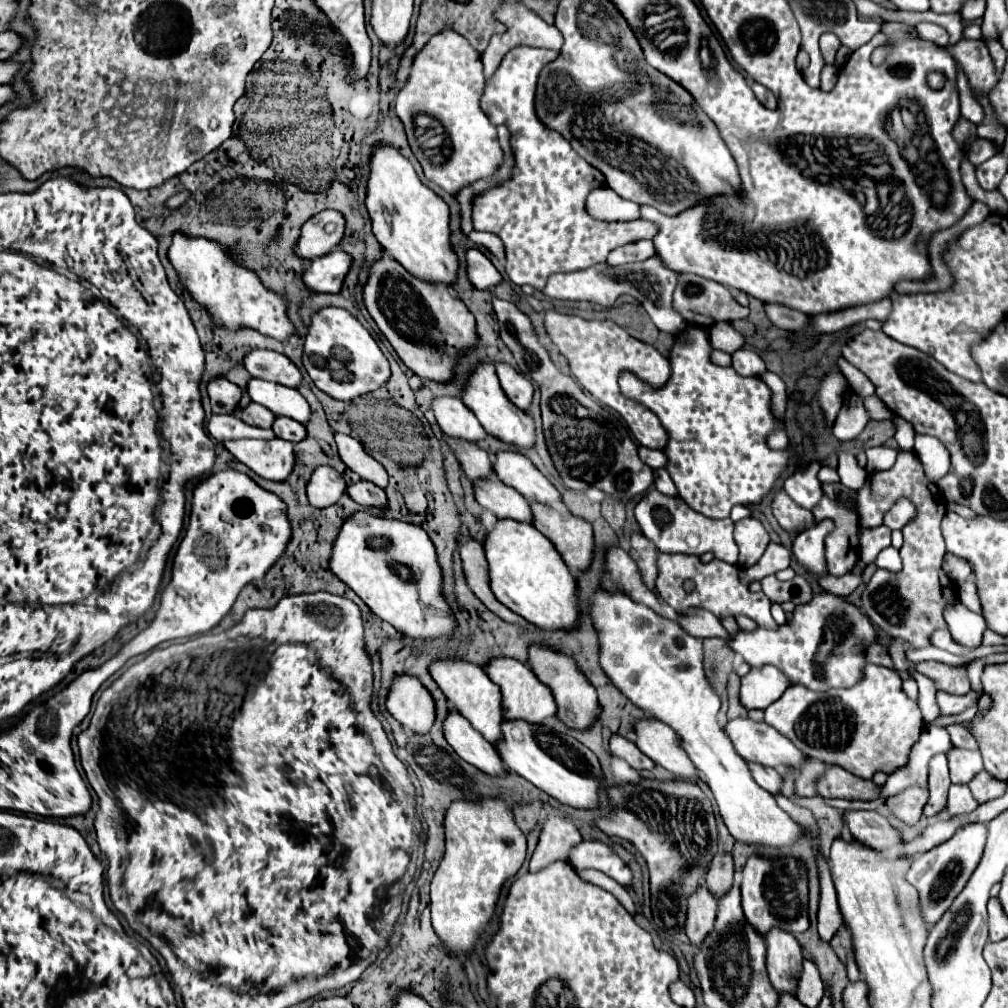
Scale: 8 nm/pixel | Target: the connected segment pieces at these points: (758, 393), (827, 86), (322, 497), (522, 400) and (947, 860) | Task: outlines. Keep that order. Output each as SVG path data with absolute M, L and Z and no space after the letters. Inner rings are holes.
M689 325L685 331L687 341L673 345L671 351L671 369L673 375L667 381L665 387L653 391L649 385L633 377L631 373L621 373L621 389L629 399L635 399L649 407L661 421L663 427L669 433L669 445L665 449L669 457L667 471L679 491L679 497L697 513L709 517L709 519L725 519L729 517L729 511L733 505L749 505L761 501L779 475L787 469L789 451L773 451L767 447L765 437L773 431L783 427L781 421L777 421L771 413L771 391L759 377L741 377L733 371L733 367L719 367L709 361L711 345L709 345L709 333L701 327Z
M825 65L823 73L821 73L821 89L823 91L831 91L833 85L835 85L835 81L837 81L837 69Z
M317 467L307 483L307 499L313 507L331 507L343 495L345 485L345 479L333 467Z
M495 363L499 383L503 391L507 393L507 399L515 403L519 409L527 411L533 399L533 385L529 379L525 379L521 373L517 373L511 365L507 363Z
M973 823L959 829L949 841L927 851L925 855L917 857L911 863L905 877L919 891L919 909L923 913L923 921L927 921L927 929L931 929L941 919L941 915L951 907L959 891L963 891L963 887L967 885L971 873L981 861L985 841L987 841L987 825Z

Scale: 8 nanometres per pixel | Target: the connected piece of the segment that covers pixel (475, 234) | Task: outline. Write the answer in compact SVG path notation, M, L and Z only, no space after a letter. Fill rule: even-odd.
M471 231L467 235L469 241L473 241L475 245L483 245L485 249L489 249L501 263L505 261L505 249L503 249L503 243L497 235L491 235L491 233L479 233L479 231Z

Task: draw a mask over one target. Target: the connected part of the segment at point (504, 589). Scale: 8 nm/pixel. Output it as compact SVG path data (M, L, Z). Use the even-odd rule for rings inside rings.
M497 519L495 527L483 539L483 549L489 565L491 591L505 607L543 629L571 631L579 625L577 583L551 541L533 525Z

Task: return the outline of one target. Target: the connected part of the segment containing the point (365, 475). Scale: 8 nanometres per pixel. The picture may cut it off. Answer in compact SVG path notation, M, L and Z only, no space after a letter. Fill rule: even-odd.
M335 433L335 443L337 443L337 451L339 451L339 457L341 461L351 469L355 471L361 479L367 479L379 487L385 487L387 485L387 471L383 469L381 463L377 463L365 449L363 445L349 437L349 435L343 435L343 433Z

